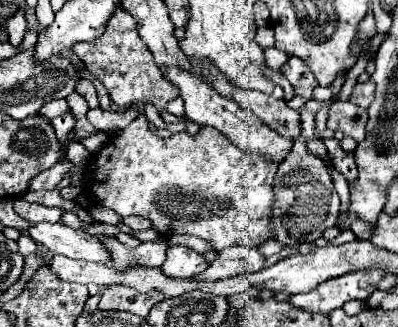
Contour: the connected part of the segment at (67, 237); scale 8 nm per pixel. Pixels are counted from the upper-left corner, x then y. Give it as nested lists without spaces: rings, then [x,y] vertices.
[[[40,221],[28,229],[28,237],[32,237],[52,253],[66,255],[70,259],[84,259],[94,263],[106,263],[110,259],[110,253],[96,237],[84,231],[76,231],[60,221]]]

